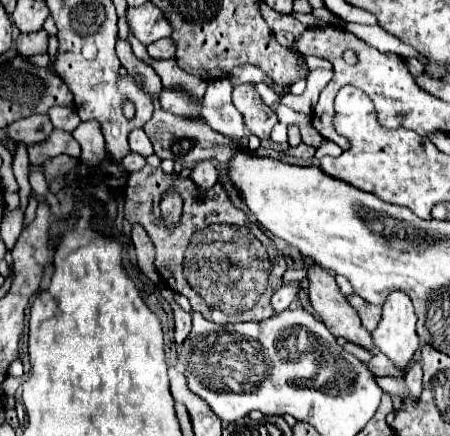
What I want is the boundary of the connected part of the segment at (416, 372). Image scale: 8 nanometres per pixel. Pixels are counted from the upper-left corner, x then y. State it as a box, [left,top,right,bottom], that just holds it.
[375,364,421,400]

